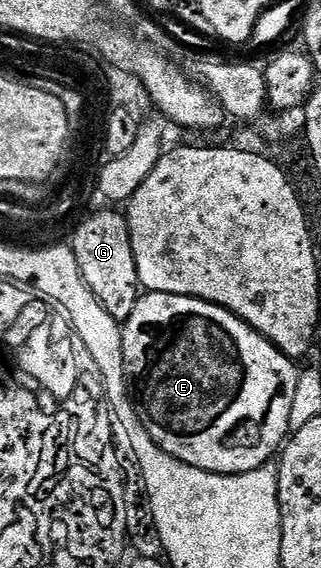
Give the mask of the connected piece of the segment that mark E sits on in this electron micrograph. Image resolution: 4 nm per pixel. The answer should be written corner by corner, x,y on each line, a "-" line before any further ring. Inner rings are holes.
145,292
135,302
131,316
125,320
121,329
121,350
123,352
123,370
125,382
131,393
137,420
143,424
151,438
171,458
179,458
179,462
187,462
187,466
195,466
199,470
207,470
224,476
234,476
244,472
260,470
264,464
270,463
278,455
279,449
284,445
290,435
289,426
290,408
295,394
299,368
294,361
284,356
265,336
246,324
244,320
233,312
220,308
206,300
196,300
193,296
176,296
166,292

